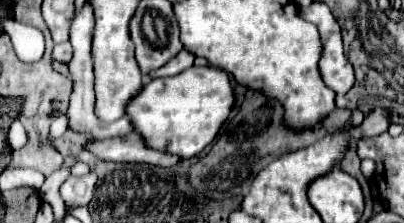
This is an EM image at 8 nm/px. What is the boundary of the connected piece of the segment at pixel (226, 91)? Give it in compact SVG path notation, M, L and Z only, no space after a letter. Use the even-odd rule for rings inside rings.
M189 67L173 77L147 81L141 93L127 105L127 115L151 149L191 159L217 137L219 129L231 115L233 105L235 93L225 71L215 67Z

